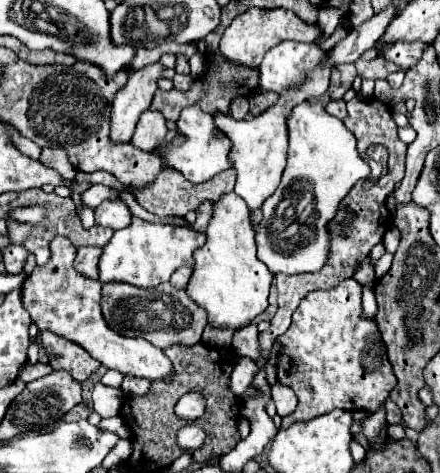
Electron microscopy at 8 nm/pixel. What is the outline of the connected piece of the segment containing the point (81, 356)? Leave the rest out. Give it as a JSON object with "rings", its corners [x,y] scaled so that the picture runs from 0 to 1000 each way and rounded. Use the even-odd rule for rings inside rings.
{"rings":[[[93,702],[93,732],[102,736],[116,778],[152,782],[175,808],[189,808],[230,774],[184,732],[148,715],[134,715],[120,702]]]}

